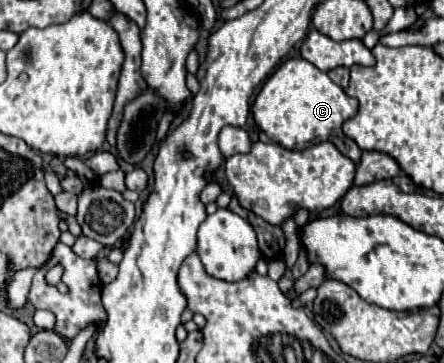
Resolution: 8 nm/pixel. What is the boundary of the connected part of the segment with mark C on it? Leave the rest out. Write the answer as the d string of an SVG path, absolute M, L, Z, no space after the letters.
M290 58L282 62L264 82L252 106L256 124L274 144L284 146L286 150L302 150L328 140L346 152L352 160L356 160L356 154L362 152L352 138L342 134L342 124L356 112L358 100L346 96L346 92L334 84L326 72L318 70L304 58Z

